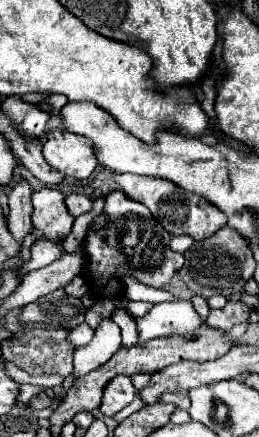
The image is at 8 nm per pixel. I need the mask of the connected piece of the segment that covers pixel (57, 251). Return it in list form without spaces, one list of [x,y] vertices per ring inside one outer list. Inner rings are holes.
[[[36,232],[34,244],[32,244],[32,260],[20,269],[20,282],[26,272],[44,268],[44,266],[52,264],[54,260],[58,260],[58,256],[62,256],[62,246],[54,244],[54,240],[46,240],[46,236]]]

